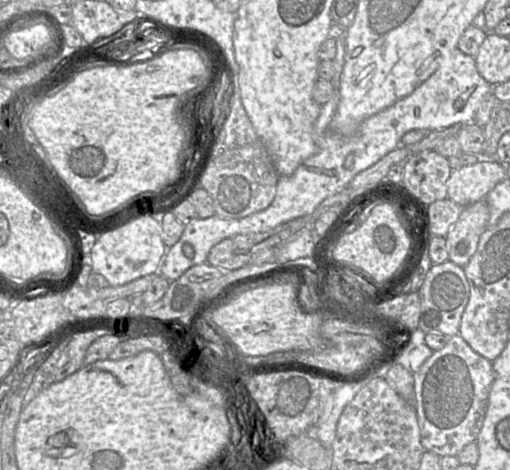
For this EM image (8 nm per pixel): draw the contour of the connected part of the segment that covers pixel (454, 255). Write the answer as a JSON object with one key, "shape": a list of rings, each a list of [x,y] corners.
{"shape":[[[484,199],[461,207],[457,221],[445,236],[448,260],[461,267],[468,263],[487,228],[488,218],[489,209]]]}

